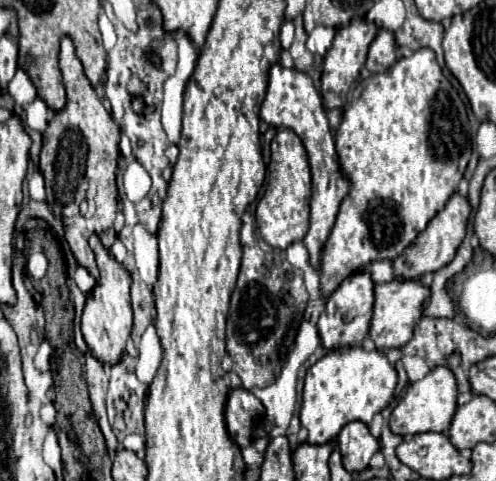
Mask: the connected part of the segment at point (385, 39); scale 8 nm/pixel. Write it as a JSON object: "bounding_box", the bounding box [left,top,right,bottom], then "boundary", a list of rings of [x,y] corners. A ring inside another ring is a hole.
{"bounding_box":[365,30,397,74],"boundary":[[[379,30],[377,38],[369,46],[365,68],[373,74],[379,74],[383,70],[389,70],[395,62],[397,62],[397,46],[395,46],[393,32]]]}

